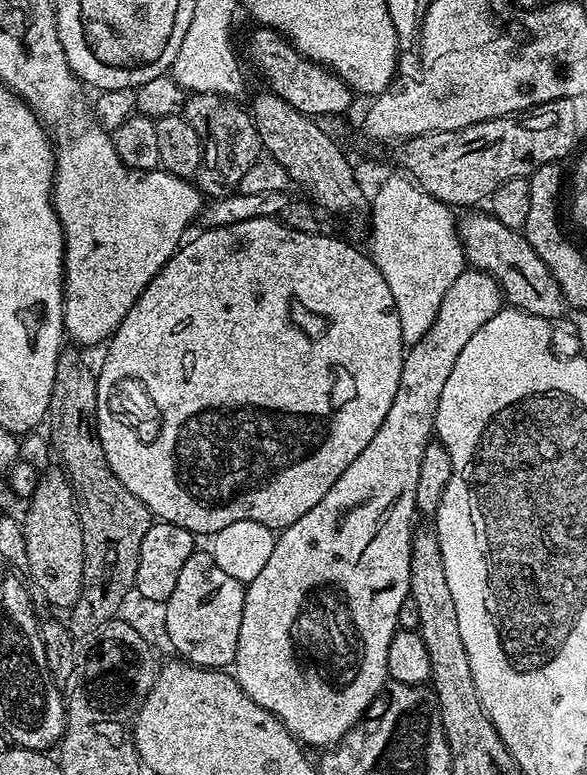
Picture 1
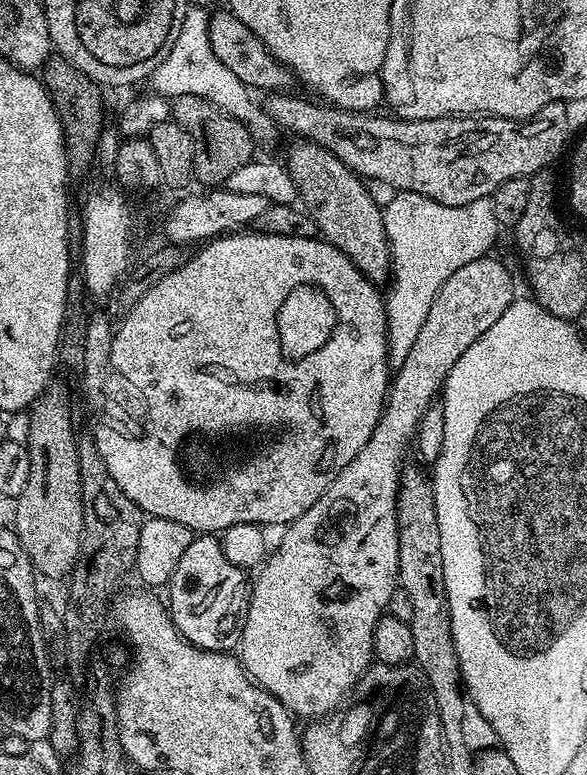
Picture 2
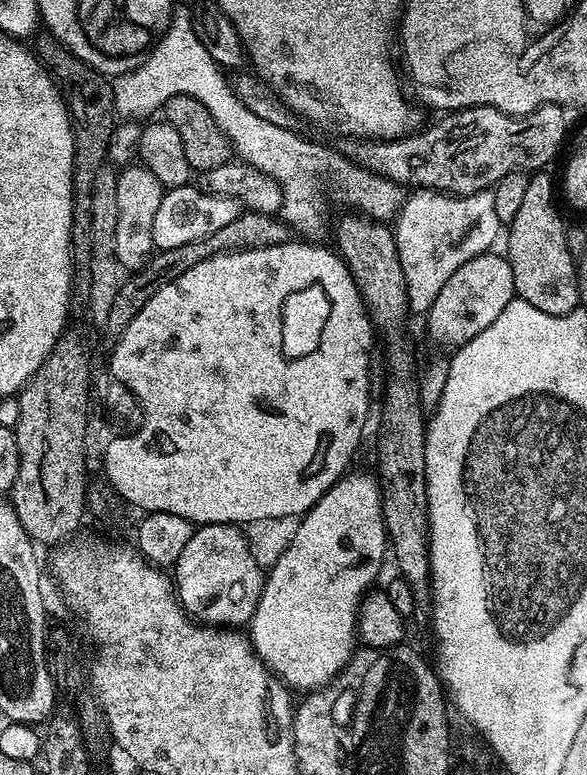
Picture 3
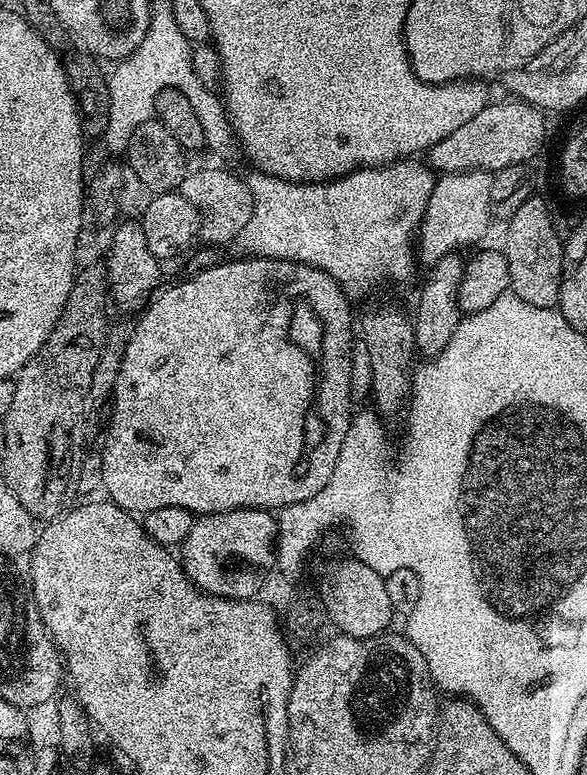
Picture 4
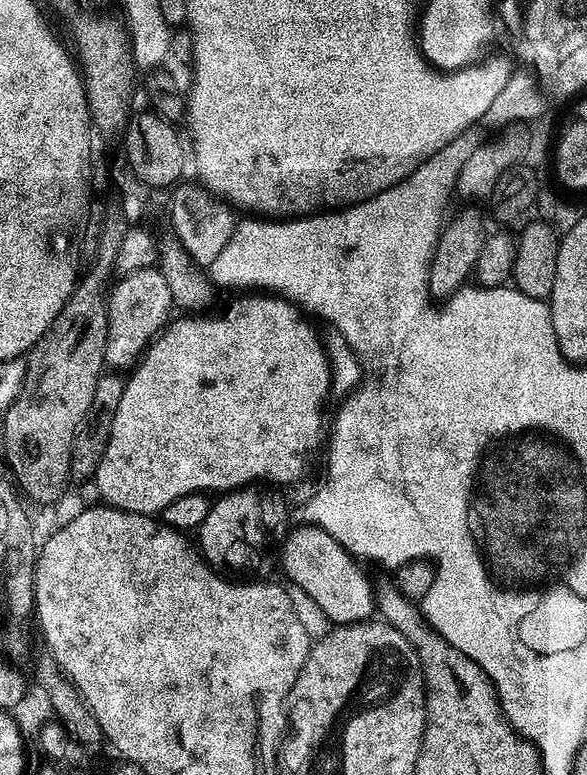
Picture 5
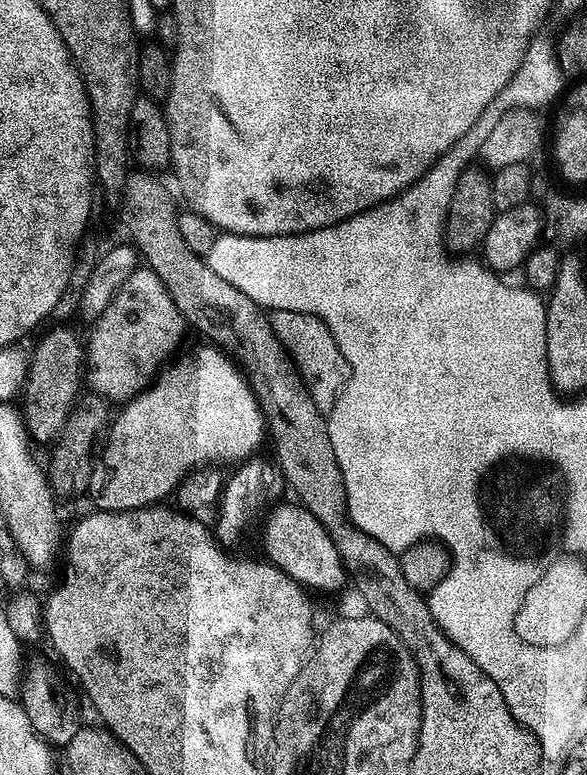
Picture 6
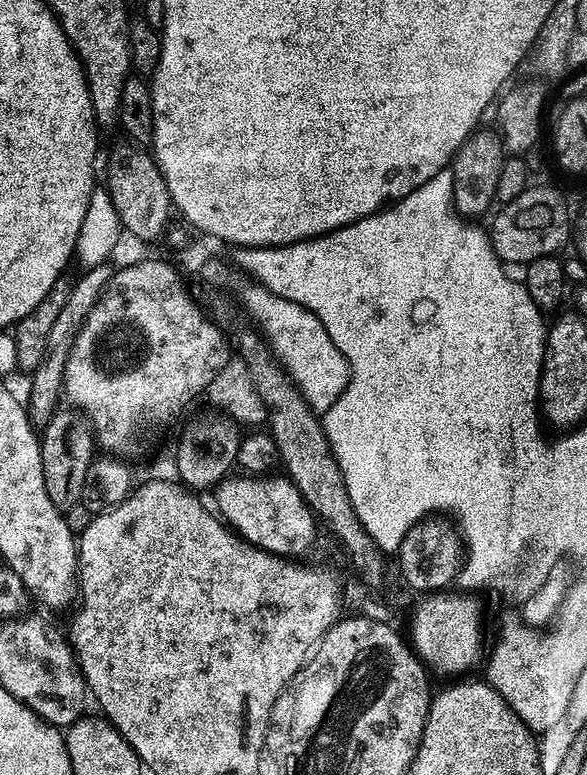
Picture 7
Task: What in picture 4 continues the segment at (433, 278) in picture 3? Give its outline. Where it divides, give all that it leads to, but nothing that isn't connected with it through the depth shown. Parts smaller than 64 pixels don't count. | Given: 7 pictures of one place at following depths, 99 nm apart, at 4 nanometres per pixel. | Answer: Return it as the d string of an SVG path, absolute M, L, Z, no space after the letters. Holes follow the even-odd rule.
M450 172L441 175L424 211L418 233L418 260L431 266L442 258L459 253L460 248L476 244L488 232L488 223L494 217L490 210L490 186L494 186L491 172Z

